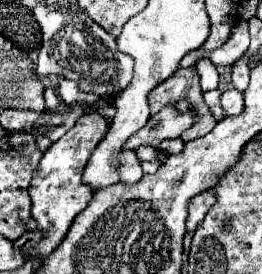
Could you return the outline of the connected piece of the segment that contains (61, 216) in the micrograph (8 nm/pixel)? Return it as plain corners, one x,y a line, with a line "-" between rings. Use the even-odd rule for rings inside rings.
86,113
76,121
76,125
70,131
66,131
56,143
52,143
44,153
44,157
40,159
38,169
34,171
28,187
28,193
32,197
32,217
38,221
38,229
44,233
42,245
36,245
32,249
34,255
38,257
50,255
56,249
54,245
62,243
62,239
66,237
74,217
88,207
94,191
92,187
86,187
86,183
82,183
82,171
88,163
88,157
106,135
108,125
110,121
104,115
-
46,245
52,245
52,247
46,247

